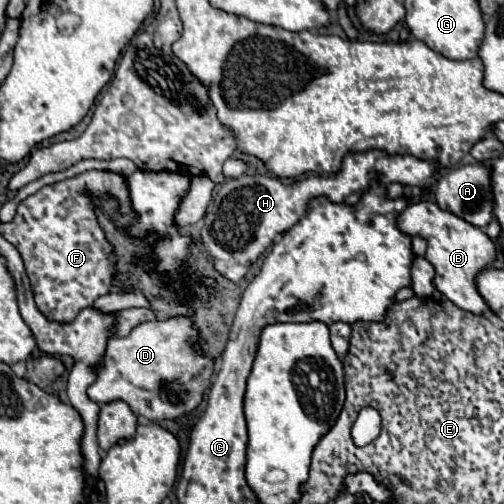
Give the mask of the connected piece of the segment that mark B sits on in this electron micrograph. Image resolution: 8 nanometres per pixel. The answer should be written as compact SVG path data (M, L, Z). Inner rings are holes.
M419 199L415 203L409 203L397 217L397 227L401 233L409 237L423 237L427 241L427 253L425 259L435 269L435 289L441 291L449 301L453 301L457 307L481 315L487 309L487 303L479 295L475 287L475 275L487 267L495 259L495 243L477 227L469 225L461 217L443 211L437 207L437 203L429 199Z

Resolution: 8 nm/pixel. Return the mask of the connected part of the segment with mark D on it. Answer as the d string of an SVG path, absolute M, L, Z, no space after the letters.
M179 315L163 321L145 321L131 329L127 337L111 337L103 367L87 393L99 405L121 399L129 403L135 415L143 415L149 421L177 419L201 405L213 373L215 359L203 351L193 317Z

